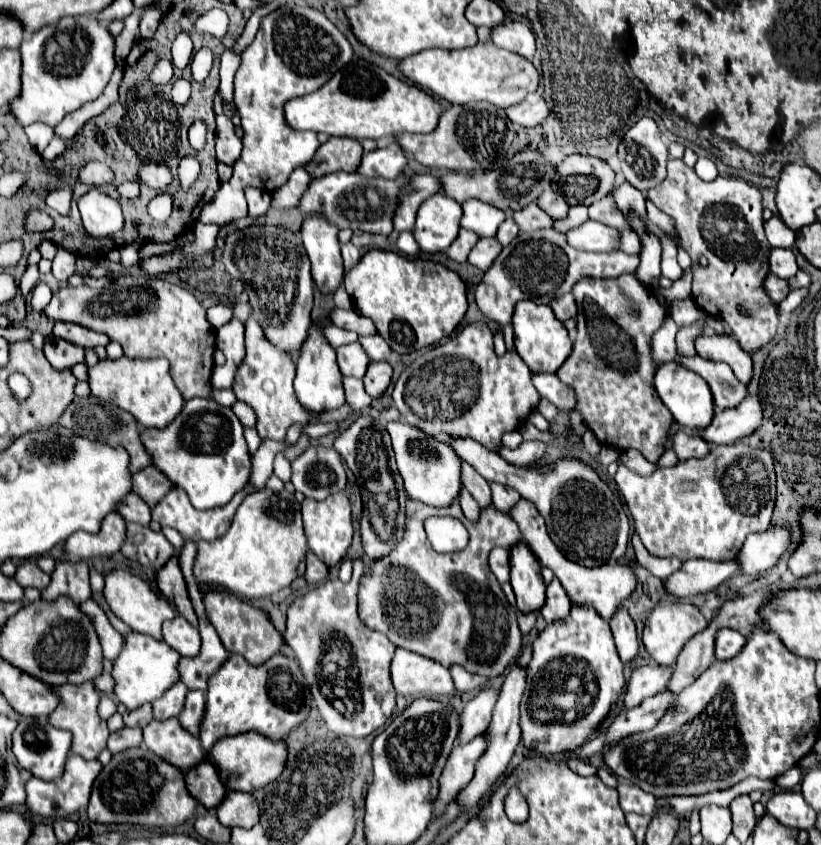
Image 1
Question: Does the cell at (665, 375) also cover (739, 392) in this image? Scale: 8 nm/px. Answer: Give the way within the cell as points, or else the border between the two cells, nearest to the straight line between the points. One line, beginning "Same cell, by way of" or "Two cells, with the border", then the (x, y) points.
Two cells, with the border (679, 361), (680, 366), (699, 374), (706, 381), (709, 389), (711, 389), (715, 411)

